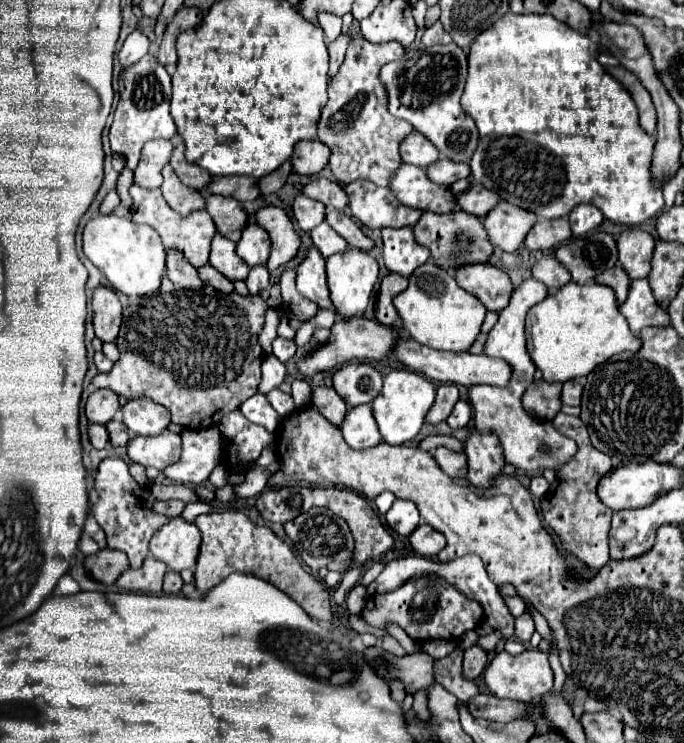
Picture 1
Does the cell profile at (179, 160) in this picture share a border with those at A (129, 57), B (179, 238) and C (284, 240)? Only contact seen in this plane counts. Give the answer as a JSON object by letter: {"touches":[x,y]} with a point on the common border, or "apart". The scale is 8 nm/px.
{"A":"apart","B":"apart","C":"apart"}

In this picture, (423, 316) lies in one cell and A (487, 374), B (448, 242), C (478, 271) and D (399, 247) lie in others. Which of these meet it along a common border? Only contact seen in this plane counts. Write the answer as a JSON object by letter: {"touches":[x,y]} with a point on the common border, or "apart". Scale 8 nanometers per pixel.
{"A":{"touches":[432,347]},"B":{"touches":[440,266]},"C":{"touches":[469,292]},"D":{"touches":[417,268]}}

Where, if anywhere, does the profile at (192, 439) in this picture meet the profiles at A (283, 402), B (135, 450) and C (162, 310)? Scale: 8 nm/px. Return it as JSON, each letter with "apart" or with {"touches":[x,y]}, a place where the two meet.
{"A":"apart","B":{"touches":[180,455]},"C":{"touches":[200,428]}}

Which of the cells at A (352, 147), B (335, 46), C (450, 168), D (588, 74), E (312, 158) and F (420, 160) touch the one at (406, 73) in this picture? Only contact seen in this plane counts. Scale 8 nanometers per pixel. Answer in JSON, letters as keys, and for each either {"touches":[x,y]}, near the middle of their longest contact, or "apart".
{"A":{"touches":[387,92]},"B":"apart","C":{"touches":[453,160]},"D":{"touches":[466,112]},"E":"apart","F":{"touches":[429,141]}}

